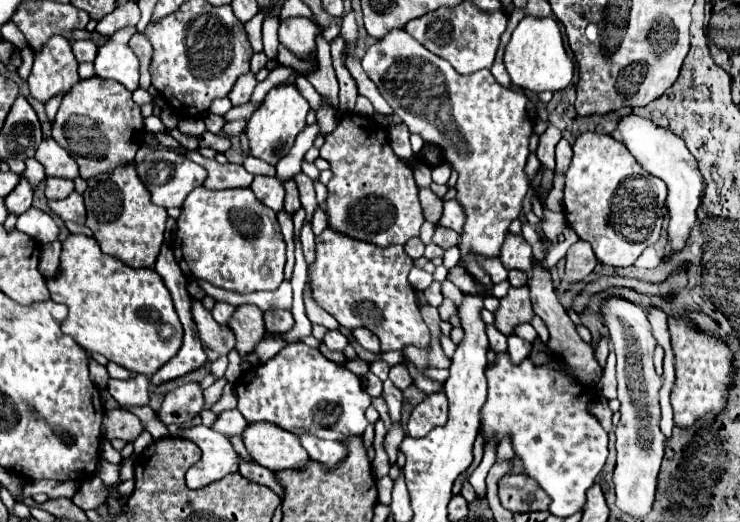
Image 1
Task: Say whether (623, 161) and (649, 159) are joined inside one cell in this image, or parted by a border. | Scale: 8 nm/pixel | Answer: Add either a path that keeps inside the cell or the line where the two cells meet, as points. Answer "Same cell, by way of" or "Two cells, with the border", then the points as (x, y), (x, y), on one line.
Two cells, with the border (617, 137), (626, 144), (628, 151), (634, 156), (637, 164), (640, 164), (642, 169), (664, 181), (667, 187), (667, 195)

